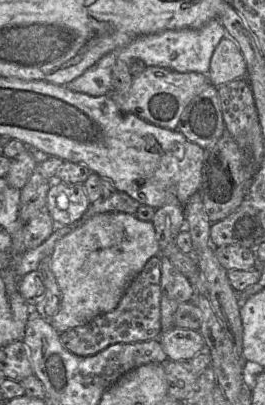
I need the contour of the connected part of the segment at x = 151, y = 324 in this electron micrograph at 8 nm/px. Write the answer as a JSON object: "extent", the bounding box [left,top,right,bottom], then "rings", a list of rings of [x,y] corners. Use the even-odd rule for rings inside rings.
{"extent":[60,257,161,356],"rings":[[[159,257],[147,261],[142,271],[131,281],[117,307],[106,314],[100,315],[90,322],[60,333],[62,345],[77,356],[94,355],[106,347],[116,343],[136,343],[157,339],[161,334],[161,263]]]}

